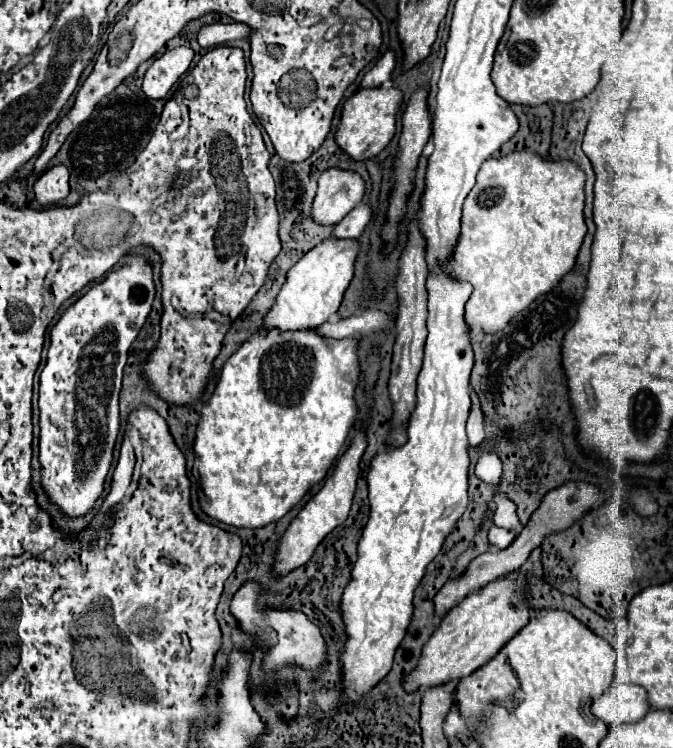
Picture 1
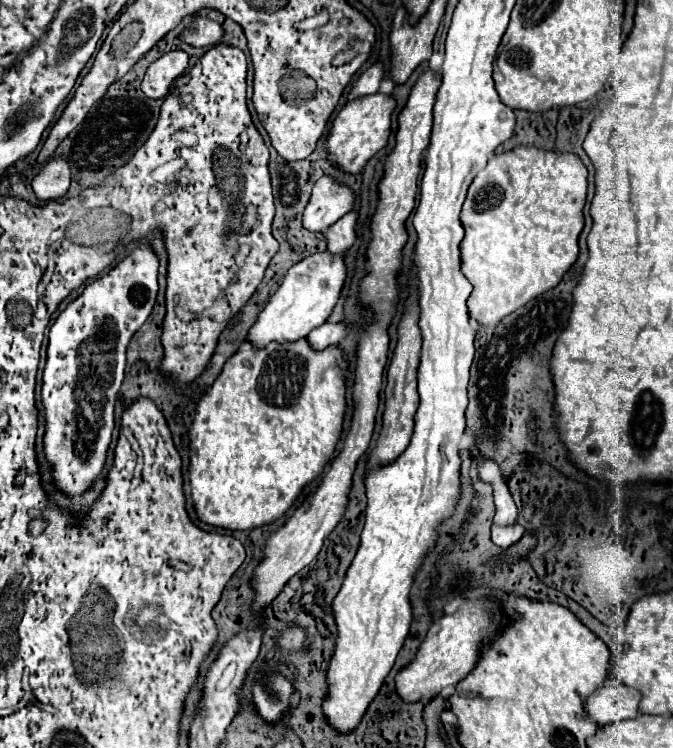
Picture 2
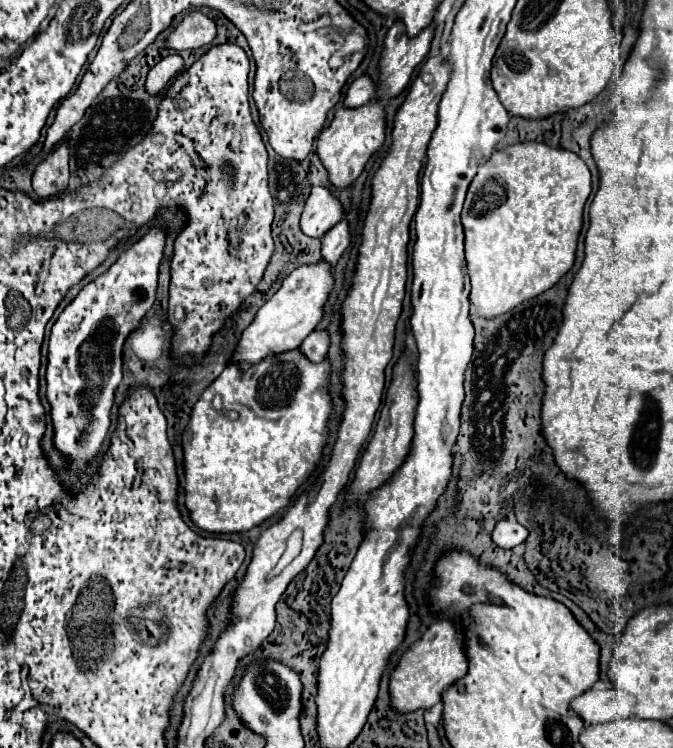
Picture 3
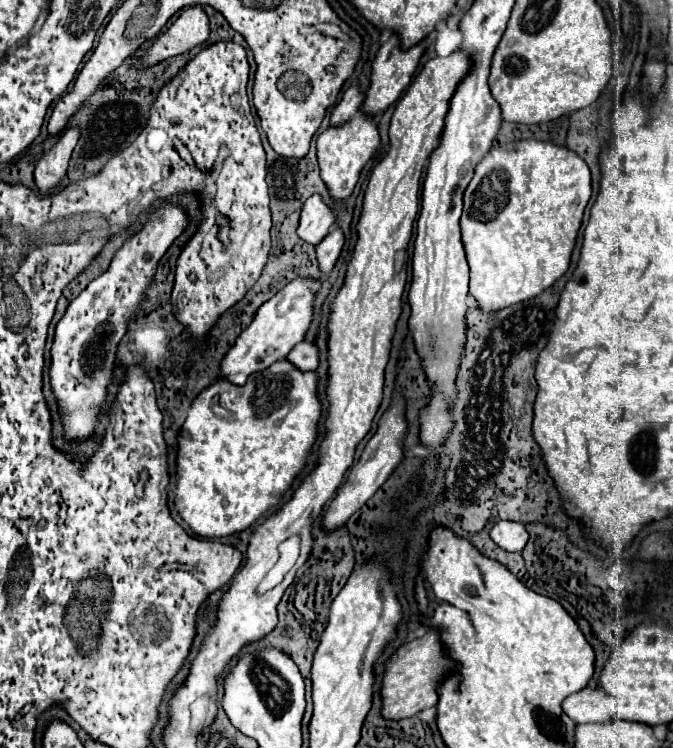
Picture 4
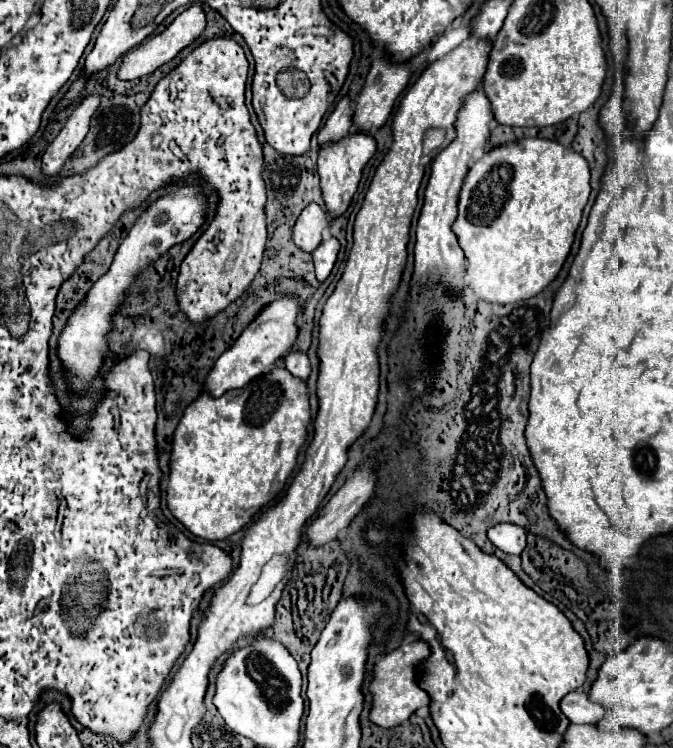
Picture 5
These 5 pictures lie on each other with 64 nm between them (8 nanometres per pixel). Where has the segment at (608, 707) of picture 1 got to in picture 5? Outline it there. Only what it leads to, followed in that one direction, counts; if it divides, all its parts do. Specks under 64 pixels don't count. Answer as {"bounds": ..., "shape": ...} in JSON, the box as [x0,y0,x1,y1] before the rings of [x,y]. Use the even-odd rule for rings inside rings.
{"bounds":[560,690,606,724],"shape":[[[582,690],[566,694],[560,702],[560,710],[572,724],[596,724],[606,712],[600,704],[590,702],[588,694],[584,694]]]}

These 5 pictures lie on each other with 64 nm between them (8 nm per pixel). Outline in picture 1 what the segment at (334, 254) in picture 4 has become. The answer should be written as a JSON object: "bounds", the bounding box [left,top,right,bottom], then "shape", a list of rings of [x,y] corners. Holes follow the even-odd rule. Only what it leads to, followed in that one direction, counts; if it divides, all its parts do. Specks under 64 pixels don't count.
{"bounds":[332,204,370,240],"shape":[[[358,204],[352,212],[348,212],[348,216],[344,216],[344,220],[340,220],[334,230],[332,230],[332,238],[344,240],[344,238],[360,238],[362,230],[366,228],[366,224],[370,222],[370,206],[368,204]]]}

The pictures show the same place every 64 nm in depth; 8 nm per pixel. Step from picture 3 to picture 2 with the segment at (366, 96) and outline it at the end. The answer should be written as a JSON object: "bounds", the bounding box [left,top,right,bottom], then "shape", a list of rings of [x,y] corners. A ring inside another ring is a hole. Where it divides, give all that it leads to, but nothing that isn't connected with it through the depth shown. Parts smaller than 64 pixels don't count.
{"bounds":[348,64,384,100],"shape":[[[376,64],[376,66],[370,66],[366,72],[362,72],[362,76],[354,82],[350,94],[348,94],[348,100],[356,100],[356,98],[362,98],[362,96],[370,96],[370,94],[376,94],[378,92],[378,86],[380,86],[380,80],[384,76],[384,70],[382,70],[382,64]]]}

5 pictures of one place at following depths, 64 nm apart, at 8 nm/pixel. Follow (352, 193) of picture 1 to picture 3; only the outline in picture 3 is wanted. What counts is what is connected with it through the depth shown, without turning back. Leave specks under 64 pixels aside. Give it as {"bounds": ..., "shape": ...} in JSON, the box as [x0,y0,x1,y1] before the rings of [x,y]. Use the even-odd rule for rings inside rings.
{"bounds":[300,186,344,238],"shape":[[[316,186],[312,188],[306,200],[300,220],[300,230],[310,238],[322,238],[332,226],[336,226],[342,220],[342,216],[344,210],[340,202],[332,198],[332,194],[326,188]]]}

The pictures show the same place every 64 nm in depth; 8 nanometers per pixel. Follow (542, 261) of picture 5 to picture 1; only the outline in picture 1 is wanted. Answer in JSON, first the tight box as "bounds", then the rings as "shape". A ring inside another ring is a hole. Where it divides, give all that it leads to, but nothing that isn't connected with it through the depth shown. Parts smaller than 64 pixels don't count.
{"bounds":[448,150,586,330],"shape":[[[520,150],[484,162],[464,202],[462,232],[448,264],[452,278],[474,286],[466,302],[470,328],[502,330],[518,312],[562,280],[574,266],[586,234],[582,210],[584,172],[572,160],[546,160]]]}

